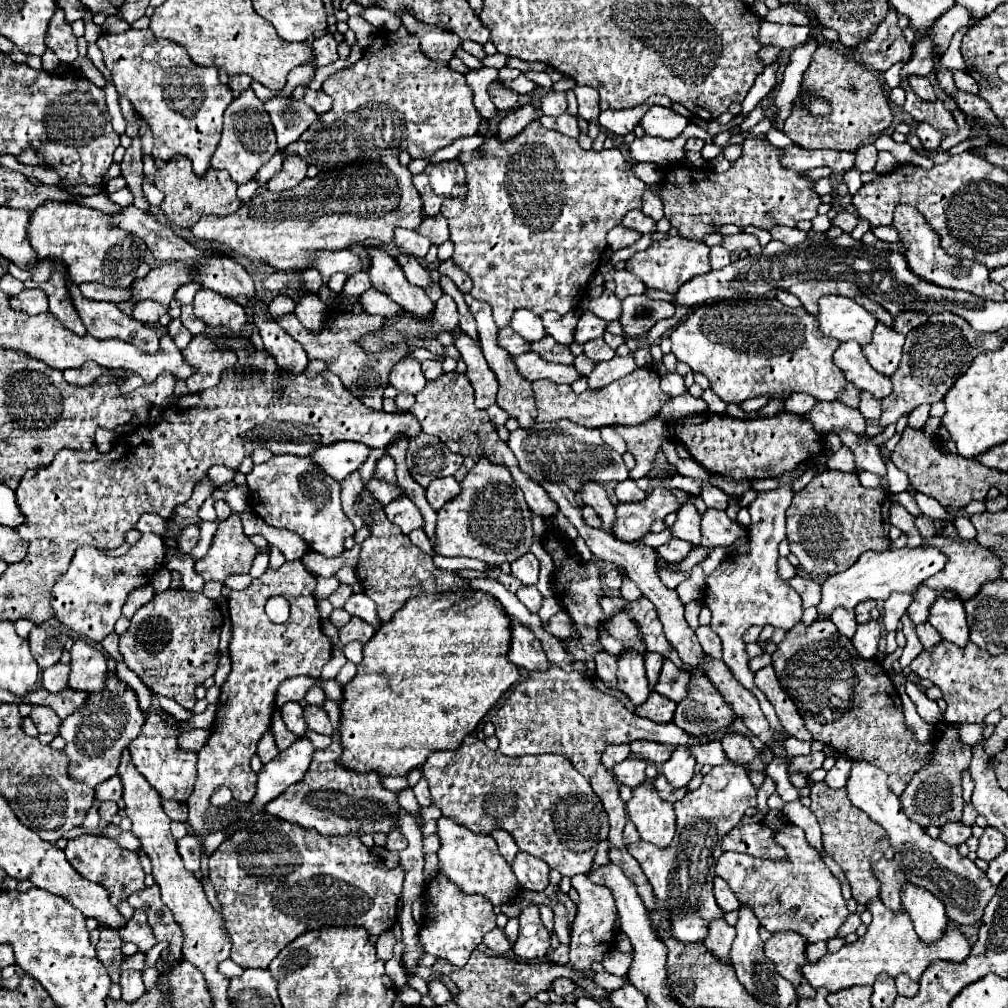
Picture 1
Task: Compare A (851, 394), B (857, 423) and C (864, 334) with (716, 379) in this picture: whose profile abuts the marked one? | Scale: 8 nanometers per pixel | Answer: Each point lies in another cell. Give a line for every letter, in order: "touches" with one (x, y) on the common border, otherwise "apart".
A: touches (840, 390)
B: touches (827, 400)
C: touches (823, 333)

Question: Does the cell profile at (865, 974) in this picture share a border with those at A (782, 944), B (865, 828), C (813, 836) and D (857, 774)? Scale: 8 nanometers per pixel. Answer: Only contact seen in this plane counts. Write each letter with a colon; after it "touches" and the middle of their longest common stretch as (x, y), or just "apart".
A: touches (806, 978)
B: touches (872, 899)
C: apart
D: touches (955, 923)

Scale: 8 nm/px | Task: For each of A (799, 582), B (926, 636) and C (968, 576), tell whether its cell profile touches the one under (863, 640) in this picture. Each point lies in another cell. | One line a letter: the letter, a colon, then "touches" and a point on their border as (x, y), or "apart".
A: apart
B: apart
C: apart

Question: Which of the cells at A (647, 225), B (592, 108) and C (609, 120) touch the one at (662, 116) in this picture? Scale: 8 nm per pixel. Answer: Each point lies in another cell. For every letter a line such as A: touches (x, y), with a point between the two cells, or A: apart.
A: apart
B: apart
C: touches (650, 108)

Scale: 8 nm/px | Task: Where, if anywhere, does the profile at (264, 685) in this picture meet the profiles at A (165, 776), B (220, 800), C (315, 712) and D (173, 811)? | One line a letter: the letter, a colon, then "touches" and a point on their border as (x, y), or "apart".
A: touches (196, 777)
B: touches (216, 789)
C: apart
D: touches (187, 811)

